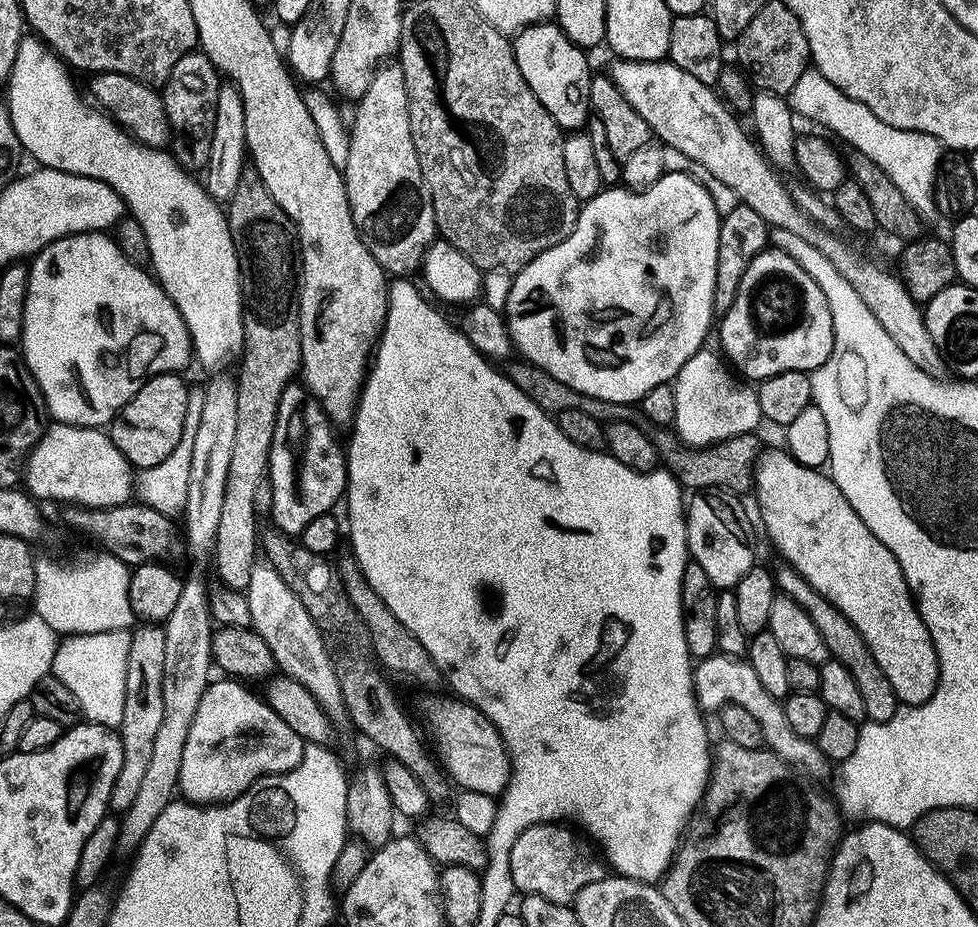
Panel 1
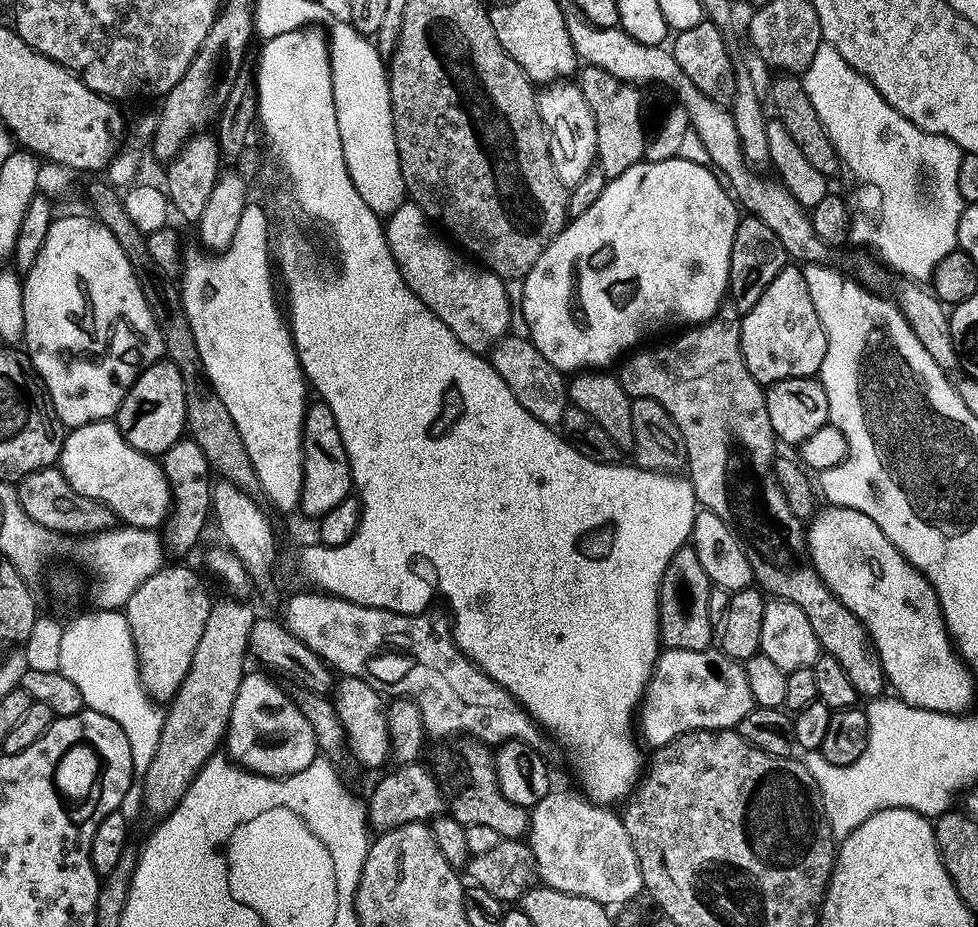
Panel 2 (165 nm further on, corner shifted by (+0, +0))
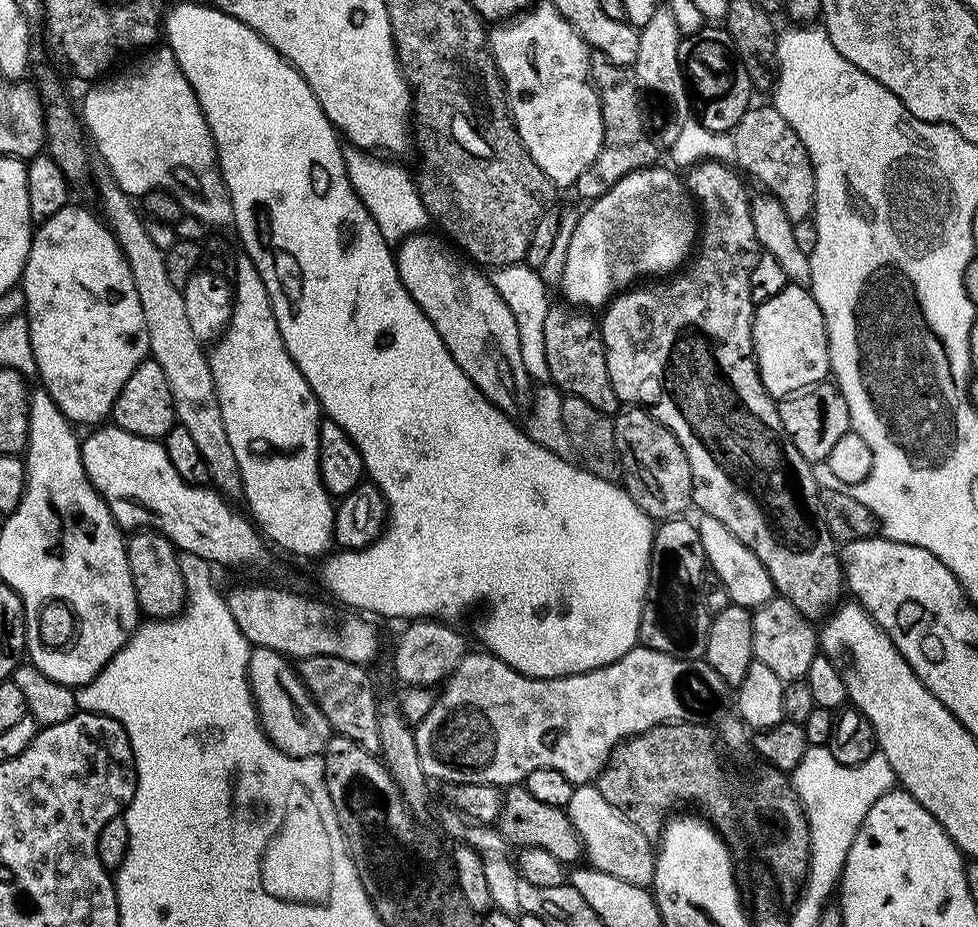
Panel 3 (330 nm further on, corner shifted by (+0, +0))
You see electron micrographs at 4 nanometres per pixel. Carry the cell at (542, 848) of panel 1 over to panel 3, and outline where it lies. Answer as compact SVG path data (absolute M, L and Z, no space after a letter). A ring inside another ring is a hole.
M595 783L573 787L566 811L586 849L586 860L588 856L587 863L591 867L622 878L634 886L648 888L651 885L656 869L656 852L653 845L652 848L648 845L651 844L649 837L644 836L642 830L638 830L638 826L631 824L618 810L614 810L614 806L602 798Z

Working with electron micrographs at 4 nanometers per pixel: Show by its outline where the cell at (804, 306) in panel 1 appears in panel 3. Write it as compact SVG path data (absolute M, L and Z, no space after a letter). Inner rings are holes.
M789 283L774 298L755 305L752 318L752 351L762 386L773 398L793 396L827 381L832 363L824 315L807 287Z

